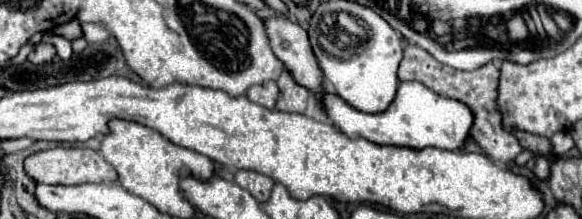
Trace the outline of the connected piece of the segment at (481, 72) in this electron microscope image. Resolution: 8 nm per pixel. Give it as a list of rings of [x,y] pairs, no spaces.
[[[408,44],[404,48],[404,58],[400,62],[398,68],[398,78],[400,80],[416,80],[422,82],[426,88],[434,90],[440,96],[446,98],[454,98],[462,104],[466,104],[472,114],[474,114],[474,124],[470,128],[470,138],[474,138],[478,142],[478,146],[484,150],[486,156],[500,160],[500,162],[514,162],[516,156],[524,150],[520,146],[520,142],[516,140],[516,136],[512,136],[510,132],[506,132],[502,128],[502,116],[500,110],[496,106],[496,90],[498,90],[498,68],[494,64],[484,64],[478,70],[472,72],[462,72],[456,68],[450,68],[442,62],[438,62],[434,56],[430,56],[426,50],[422,50],[416,44]]]

